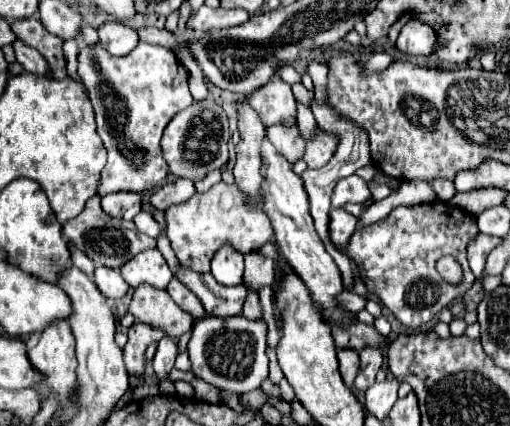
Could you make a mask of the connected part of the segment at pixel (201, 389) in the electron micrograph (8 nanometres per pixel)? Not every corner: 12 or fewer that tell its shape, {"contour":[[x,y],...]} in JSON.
{"contour":[[172,370],[170,378],[190,382],[198,400],[222,404],[224,396],[206,382],[200,384],[192,372]]}

